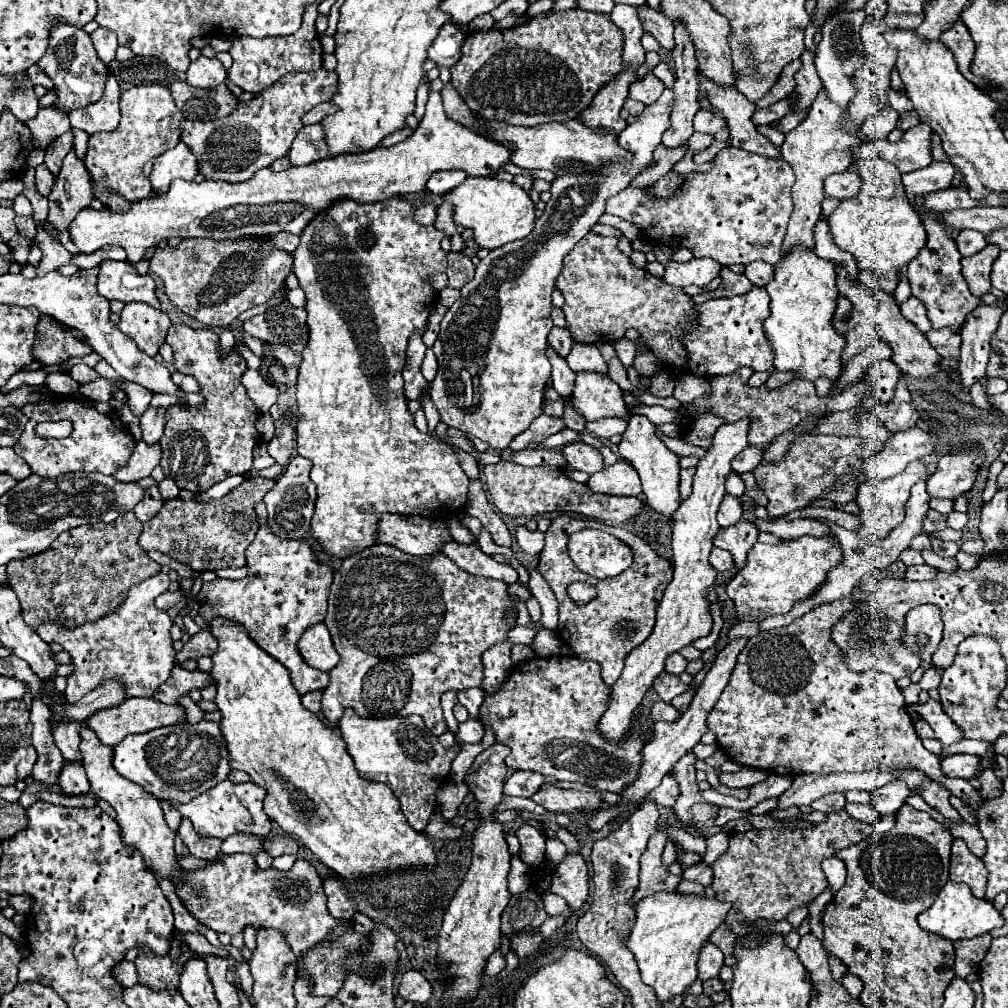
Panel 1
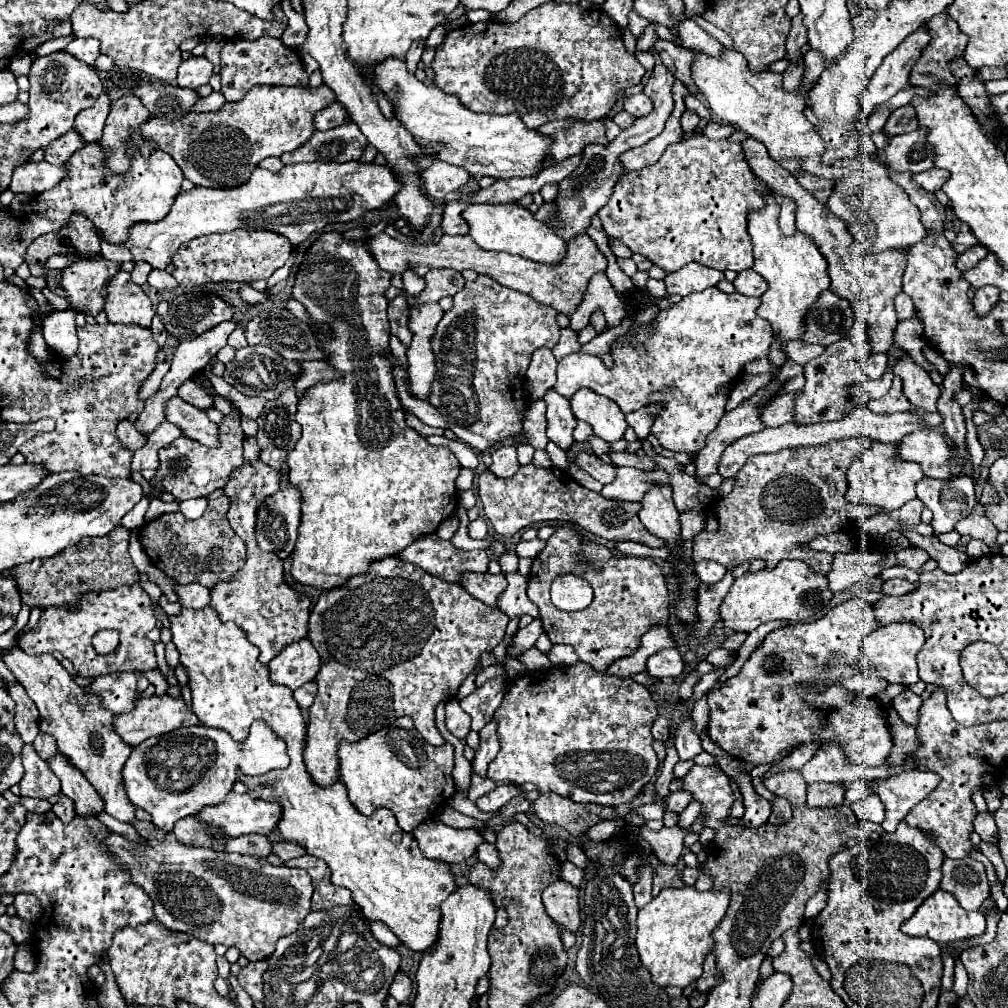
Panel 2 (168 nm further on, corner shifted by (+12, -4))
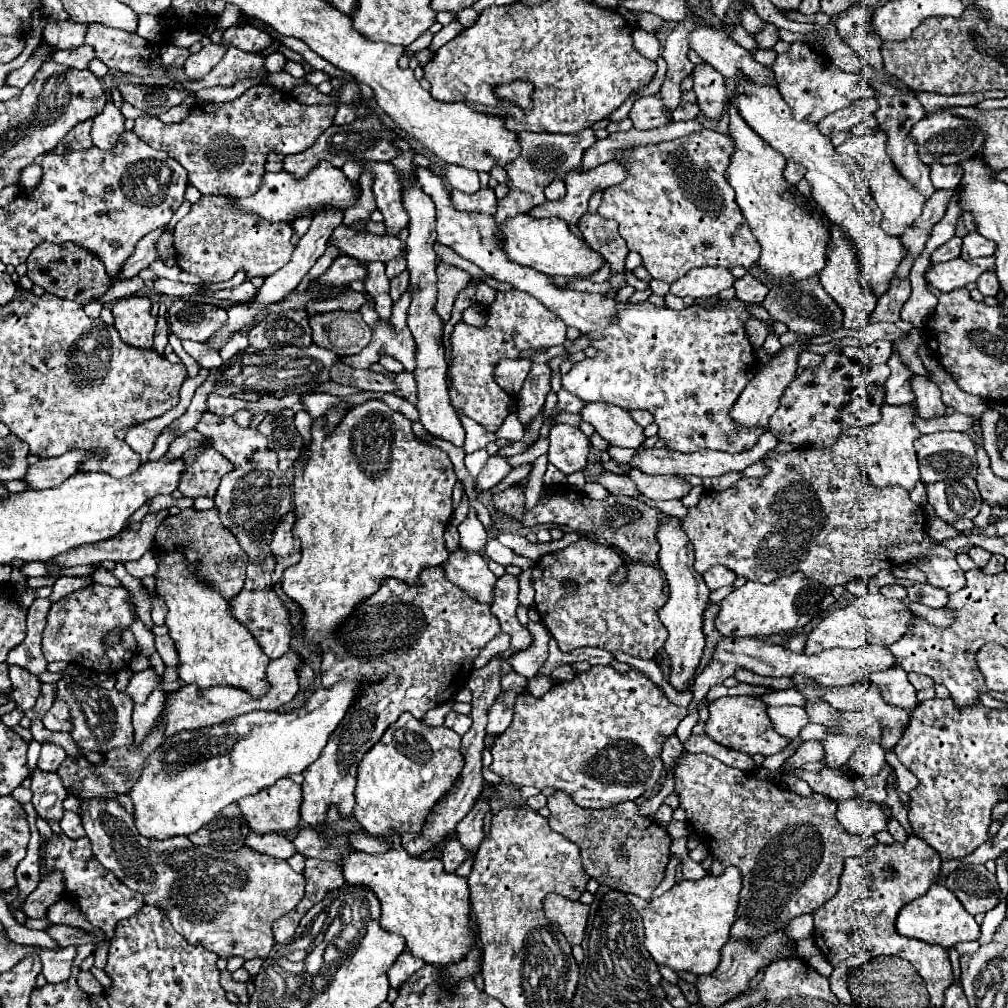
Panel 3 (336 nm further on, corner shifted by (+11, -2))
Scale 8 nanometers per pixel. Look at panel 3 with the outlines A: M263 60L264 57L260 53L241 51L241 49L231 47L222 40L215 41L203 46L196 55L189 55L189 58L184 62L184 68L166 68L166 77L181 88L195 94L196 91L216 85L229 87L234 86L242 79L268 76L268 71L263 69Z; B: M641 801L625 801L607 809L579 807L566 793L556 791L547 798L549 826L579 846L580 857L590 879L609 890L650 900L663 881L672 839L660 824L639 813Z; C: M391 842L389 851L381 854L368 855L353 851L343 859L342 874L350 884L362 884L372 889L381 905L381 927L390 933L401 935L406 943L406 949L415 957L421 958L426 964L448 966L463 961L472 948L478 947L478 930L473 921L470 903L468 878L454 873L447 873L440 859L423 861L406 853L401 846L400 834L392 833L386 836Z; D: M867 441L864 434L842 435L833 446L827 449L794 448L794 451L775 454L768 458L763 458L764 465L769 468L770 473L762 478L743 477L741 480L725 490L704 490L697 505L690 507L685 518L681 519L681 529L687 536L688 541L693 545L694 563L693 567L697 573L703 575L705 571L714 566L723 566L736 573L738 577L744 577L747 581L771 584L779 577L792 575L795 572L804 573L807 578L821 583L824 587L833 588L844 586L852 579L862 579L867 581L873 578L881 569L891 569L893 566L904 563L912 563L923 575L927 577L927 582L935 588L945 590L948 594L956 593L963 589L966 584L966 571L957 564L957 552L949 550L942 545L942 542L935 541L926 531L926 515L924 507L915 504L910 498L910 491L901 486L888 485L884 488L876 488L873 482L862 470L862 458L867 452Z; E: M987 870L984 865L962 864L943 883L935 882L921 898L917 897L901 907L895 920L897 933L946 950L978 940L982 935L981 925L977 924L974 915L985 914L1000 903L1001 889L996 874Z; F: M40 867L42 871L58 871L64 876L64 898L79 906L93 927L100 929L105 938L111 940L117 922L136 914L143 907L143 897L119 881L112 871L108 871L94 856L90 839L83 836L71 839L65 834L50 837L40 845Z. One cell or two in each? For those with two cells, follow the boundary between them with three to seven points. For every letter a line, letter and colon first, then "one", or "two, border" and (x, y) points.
A: two, border (230, 46), (217, 64), (199, 78), (189, 79), (185, 75), (184, 68)
B: one
C: one
D: one
E: two, border (943, 882), (960, 904), (973, 916)
F: one

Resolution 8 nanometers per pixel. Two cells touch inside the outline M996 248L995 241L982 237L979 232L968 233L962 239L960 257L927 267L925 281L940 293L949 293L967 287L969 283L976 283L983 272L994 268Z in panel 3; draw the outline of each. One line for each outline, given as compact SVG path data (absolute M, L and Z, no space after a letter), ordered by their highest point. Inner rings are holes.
M977 231L968 233L962 239L962 259L975 259L994 256L997 245Z
M960 256L927 267L925 281L940 293L949 293L967 287L969 283L976 283L977 278L986 270L994 268L995 263L994 256L975 259L962 259Z

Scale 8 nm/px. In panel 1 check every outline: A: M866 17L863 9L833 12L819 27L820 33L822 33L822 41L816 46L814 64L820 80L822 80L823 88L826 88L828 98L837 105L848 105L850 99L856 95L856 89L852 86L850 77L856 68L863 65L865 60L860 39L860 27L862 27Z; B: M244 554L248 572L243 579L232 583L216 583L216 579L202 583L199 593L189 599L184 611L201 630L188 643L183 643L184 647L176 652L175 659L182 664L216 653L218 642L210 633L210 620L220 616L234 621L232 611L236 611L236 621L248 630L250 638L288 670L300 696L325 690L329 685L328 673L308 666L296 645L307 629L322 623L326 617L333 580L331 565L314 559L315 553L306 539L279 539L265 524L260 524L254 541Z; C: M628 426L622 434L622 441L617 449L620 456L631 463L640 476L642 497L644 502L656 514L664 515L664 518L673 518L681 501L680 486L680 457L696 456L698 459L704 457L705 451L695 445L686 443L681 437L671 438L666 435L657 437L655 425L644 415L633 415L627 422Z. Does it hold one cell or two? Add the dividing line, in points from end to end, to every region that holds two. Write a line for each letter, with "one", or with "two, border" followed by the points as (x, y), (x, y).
A: one
B: one
C: two, border (659, 440), (669, 448), (679, 458)

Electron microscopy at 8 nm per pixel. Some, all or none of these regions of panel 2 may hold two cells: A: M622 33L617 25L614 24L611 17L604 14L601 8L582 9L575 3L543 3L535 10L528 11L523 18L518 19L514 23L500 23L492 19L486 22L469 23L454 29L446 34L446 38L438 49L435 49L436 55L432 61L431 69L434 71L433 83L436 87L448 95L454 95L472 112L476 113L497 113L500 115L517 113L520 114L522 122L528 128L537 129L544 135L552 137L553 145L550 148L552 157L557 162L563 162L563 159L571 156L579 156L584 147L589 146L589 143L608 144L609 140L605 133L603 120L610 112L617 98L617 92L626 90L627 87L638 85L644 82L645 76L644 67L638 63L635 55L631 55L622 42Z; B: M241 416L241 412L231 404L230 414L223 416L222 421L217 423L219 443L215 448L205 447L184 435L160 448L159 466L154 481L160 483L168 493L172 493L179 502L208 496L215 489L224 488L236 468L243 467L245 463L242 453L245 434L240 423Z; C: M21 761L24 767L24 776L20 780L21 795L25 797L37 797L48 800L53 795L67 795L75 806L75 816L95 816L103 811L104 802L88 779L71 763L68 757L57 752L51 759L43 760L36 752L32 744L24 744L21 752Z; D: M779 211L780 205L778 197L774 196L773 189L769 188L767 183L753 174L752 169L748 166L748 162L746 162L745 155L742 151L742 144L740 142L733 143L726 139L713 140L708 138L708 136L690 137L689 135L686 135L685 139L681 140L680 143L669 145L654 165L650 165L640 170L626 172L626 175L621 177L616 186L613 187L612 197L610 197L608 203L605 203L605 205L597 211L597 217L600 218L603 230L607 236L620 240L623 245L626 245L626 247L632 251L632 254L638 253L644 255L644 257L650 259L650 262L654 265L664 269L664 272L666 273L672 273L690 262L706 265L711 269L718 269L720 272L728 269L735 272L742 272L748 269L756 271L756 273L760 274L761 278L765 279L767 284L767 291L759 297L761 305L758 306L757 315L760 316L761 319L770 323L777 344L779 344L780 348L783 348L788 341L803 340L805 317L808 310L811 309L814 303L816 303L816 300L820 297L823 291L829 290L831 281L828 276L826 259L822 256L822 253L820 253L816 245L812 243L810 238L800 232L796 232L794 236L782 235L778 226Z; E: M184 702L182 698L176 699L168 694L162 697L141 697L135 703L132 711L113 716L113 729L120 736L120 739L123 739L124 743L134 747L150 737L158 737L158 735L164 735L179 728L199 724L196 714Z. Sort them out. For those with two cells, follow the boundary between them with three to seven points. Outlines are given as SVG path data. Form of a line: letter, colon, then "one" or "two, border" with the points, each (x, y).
A: two, border (602, 120), (583, 121), (580, 118), (566, 117), (550, 120), (536, 128)
B: one
C: two, border (47, 760), (50, 770), (60, 782), (61, 791)
D: two, border (773, 195), (764, 200), (762, 207), (752, 209), (747, 215), (753, 259), (751, 268)
E: one

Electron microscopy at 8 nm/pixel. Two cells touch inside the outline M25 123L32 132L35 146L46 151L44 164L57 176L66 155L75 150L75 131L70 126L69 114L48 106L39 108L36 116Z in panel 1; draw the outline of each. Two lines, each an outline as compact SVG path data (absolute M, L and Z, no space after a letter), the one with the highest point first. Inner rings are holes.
M53 107L39 108L36 116L26 120L26 126L32 132L35 146L47 149L56 138L61 137L67 131L73 130L69 122L69 114L63 114Z
M73 130L67 131L67 133L64 133L61 137L56 138L56 140L45 149L46 156L44 164L54 176L57 176L57 173L60 172L63 160L72 150L75 150L75 131Z

